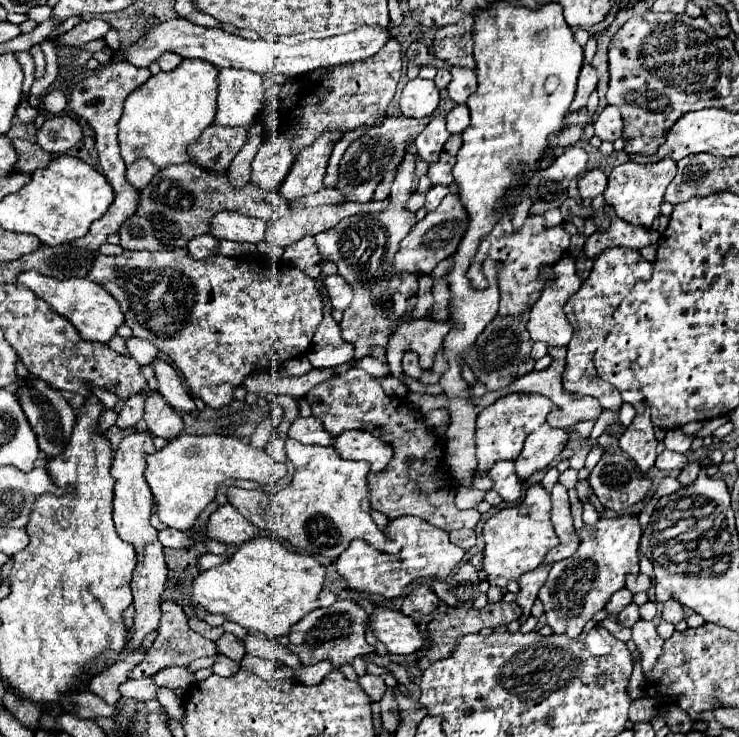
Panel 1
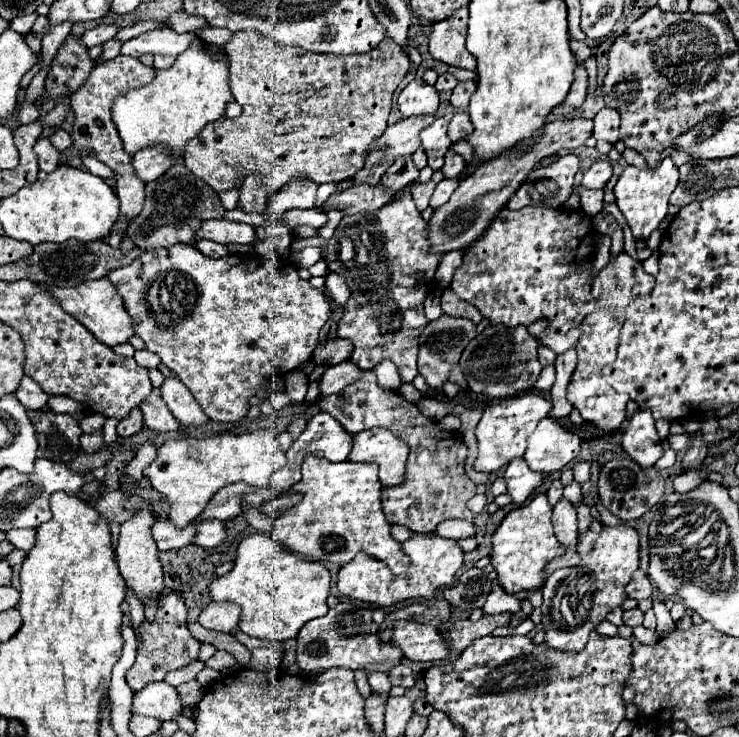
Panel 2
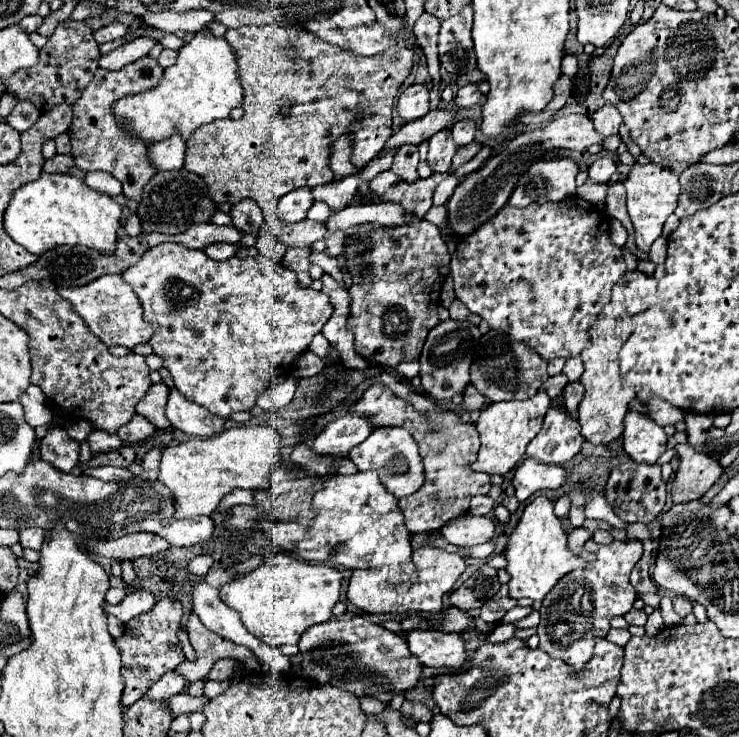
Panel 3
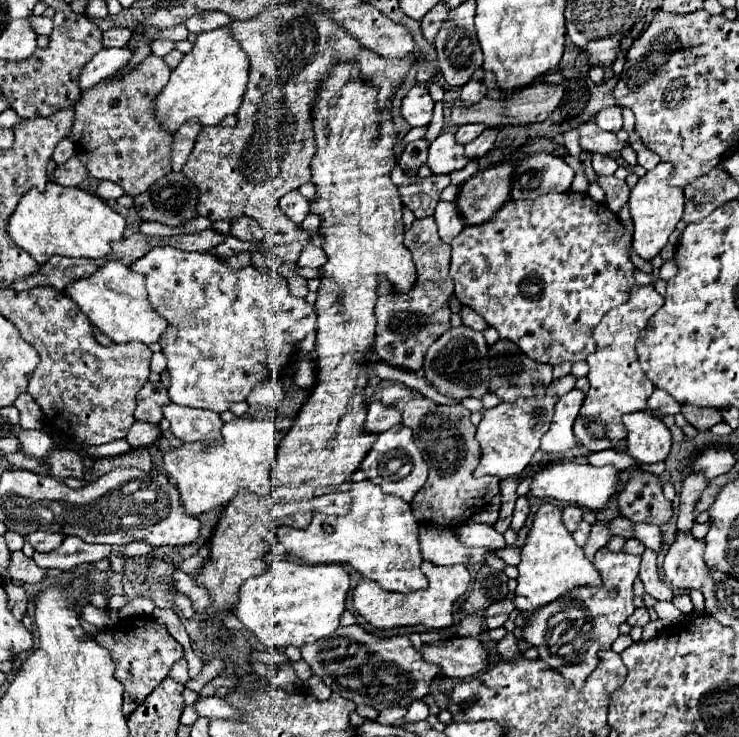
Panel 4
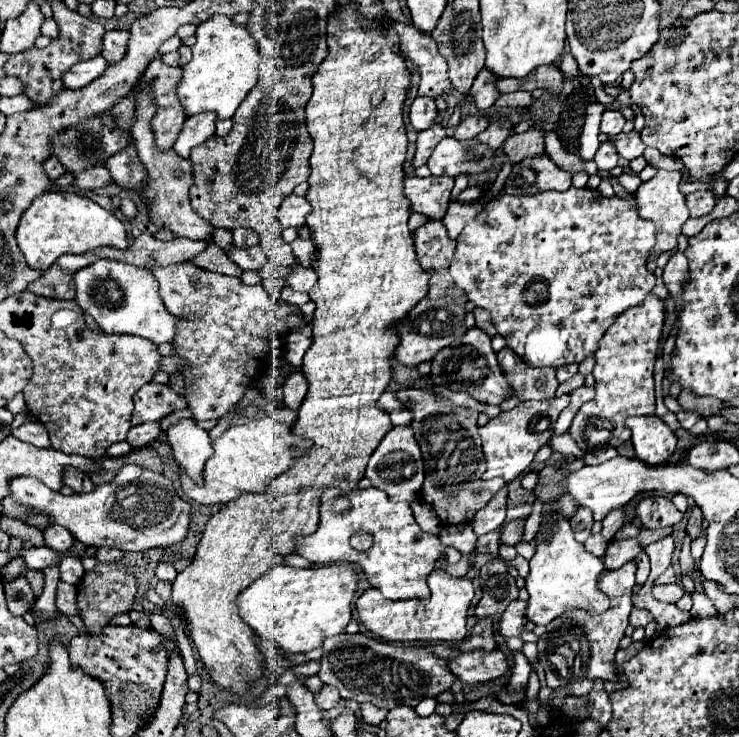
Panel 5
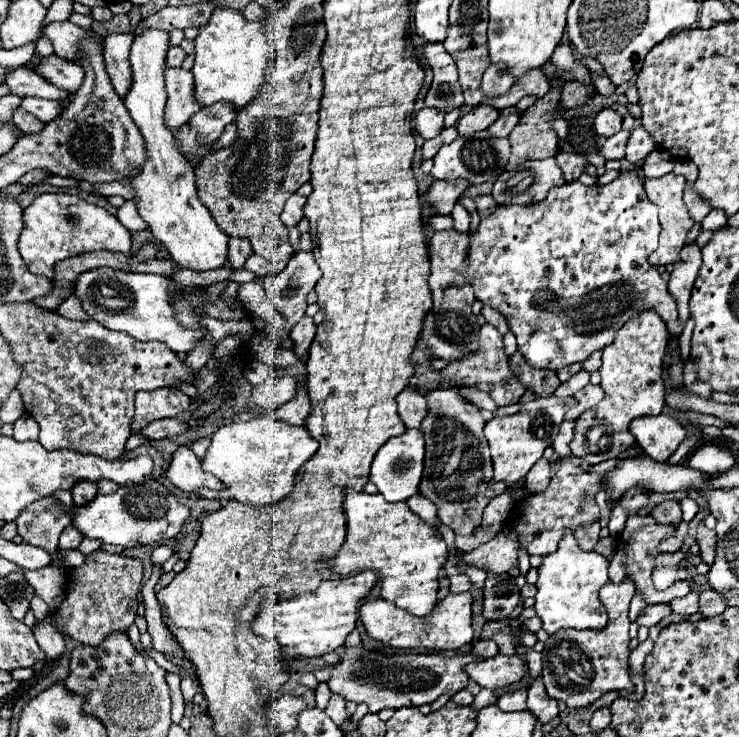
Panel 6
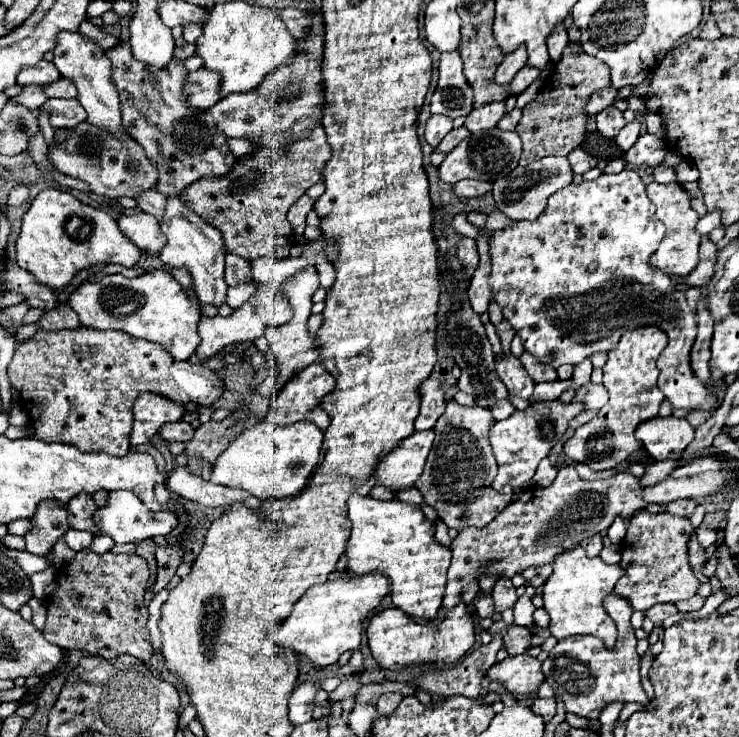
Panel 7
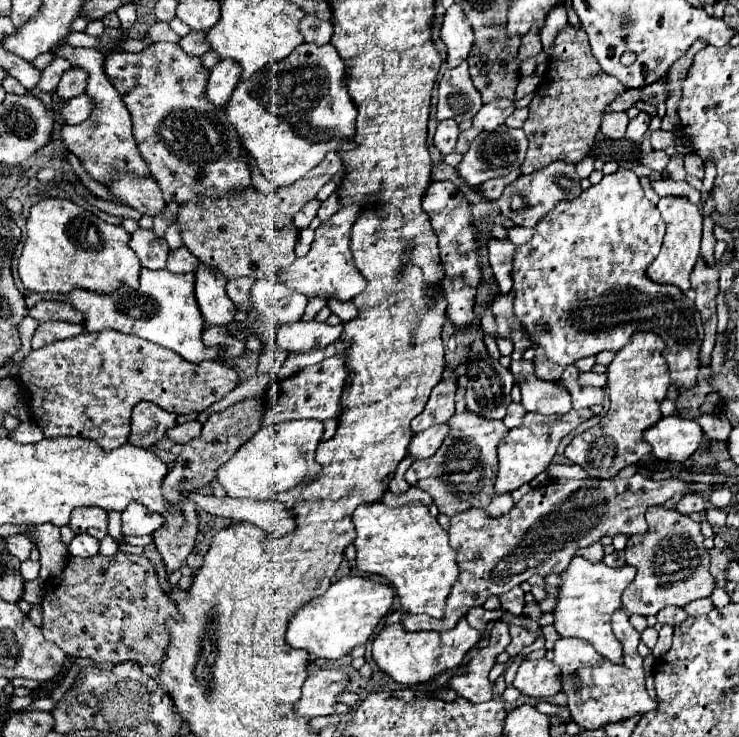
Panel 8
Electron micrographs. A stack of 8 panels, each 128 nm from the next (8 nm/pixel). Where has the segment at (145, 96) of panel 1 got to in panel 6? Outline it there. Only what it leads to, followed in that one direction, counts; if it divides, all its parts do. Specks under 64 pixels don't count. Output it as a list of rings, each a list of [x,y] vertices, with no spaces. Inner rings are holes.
[[[216,8],[212,12],[212,18],[208,24],[204,24],[200,28],[200,34],[196,36],[196,62],[194,62],[194,80],[196,80],[196,98],[200,104],[210,106],[216,102],[228,102],[232,106],[246,106],[252,98],[256,98],[260,86],[264,84],[266,76],[268,76],[268,68],[272,66],[272,40],[266,32],[266,24],[264,22],[248,22],[240,10],[232,10],[232,8]]]

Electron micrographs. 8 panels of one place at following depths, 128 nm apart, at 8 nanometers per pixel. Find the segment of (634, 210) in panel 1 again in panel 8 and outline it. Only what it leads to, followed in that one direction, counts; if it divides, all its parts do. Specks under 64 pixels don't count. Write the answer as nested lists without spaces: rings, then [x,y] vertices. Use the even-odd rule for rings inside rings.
[[[660,198],[658,210],[662,214],[662,220],[666,222],[666,236],[662,250],[658,258],[648,266],[646,274],[652,278],[652,282],[658,284],[674,284],[680,286],[684,292],[690,288],[690,272],[696,264],[696,258],[700,256],[700,238],[702,238],[702,212],[698,206],[690,204],[686,198]]]

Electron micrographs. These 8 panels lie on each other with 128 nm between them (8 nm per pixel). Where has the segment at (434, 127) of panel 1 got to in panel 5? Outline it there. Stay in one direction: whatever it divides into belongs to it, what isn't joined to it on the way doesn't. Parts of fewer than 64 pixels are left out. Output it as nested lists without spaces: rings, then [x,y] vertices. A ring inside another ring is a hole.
[[[444,138],[432,152],[428,168],[434,176],[460,176],[460,174],[482,174],[494,166],[494,148],[486,148],[480,140],[472,138],[460,142],[456,138]]]

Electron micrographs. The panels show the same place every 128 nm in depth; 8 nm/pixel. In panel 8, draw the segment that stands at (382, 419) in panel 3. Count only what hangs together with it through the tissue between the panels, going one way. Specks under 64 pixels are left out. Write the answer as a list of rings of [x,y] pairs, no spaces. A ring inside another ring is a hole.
[[[472,412],[454,414],[448,420],[452,432],[448,440],[442,444],[440,452],[430,456],[428,460],[416,460],[406,470],[406,482],[410,486],[426,490],[438,510],[446,516],[460,514],[472,506],[486,510],[490,516],[498,518],[510,512],[514,506],[510,494],[496,494],[494,480],[498,472],[498,460],[496,460],[496,448],[500,440],[506,436],[508,428],[502,420],[486,420],[482,416],[476,416]]]

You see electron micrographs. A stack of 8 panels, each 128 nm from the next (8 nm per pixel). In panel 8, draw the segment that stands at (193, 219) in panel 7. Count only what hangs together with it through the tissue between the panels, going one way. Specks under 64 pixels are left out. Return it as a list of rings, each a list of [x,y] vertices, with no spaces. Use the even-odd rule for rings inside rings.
[[[178,222],[170,224],[170,228],[166,230],[166,242],[168,242],[168,246],[170,246],[172,250],[182,246],[182,238],[180,238],[180,228],[178,228]],[[200,264],[196,270],[196,300],[206,326],[230,326],[236,306],[226,296],[226,280],[212,268]]]

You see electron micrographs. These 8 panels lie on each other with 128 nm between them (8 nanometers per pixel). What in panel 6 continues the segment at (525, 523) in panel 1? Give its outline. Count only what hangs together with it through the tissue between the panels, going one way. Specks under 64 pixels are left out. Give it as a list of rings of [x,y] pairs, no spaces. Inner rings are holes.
[[[572,532],[564,534],[560,540],[558,550],[554,554],[544,556],[544,564],[538,568],[538,594],[536,594],[536,614],[544,622],[544,630],[548,634],[556,634],[562,628],[574,630],[600,630],[606,628],[608,616],[606,608],[602,606],[598,592],[604,584],[610,582],[608,578],[608,560],[596,552],[580,550]]]

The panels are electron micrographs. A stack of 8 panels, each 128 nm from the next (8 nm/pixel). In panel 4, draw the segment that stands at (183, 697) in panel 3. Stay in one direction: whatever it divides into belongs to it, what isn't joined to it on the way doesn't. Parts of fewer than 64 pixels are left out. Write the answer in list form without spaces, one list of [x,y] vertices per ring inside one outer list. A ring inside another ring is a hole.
[[[218,696],[198,700],[194,708],[200,716],[206,716],[206,718],[228,718],[228,720],[238,718],[238,712],[226,702],[226,698],[218,698]]]

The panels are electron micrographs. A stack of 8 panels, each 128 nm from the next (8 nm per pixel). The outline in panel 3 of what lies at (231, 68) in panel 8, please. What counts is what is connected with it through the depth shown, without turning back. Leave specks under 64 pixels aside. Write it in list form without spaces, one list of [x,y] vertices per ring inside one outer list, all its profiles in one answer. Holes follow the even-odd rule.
[[[144,56],[122,70],[102,70],[98,68],[94,72],[92,82],[82,92],[80,100],[72,104],[72,124],[70,124],[70,140],[72,140],[72,158],[76,160],[76,166],[84,172],[96,172],[104,170],[112,176],[116,176],[122,182],[124,196],[140,202],[142,188],[146,182],[156,174],[156,168],[152,168],[152,162],[148,160],[148,146],[136,136],[124,136],[120,132],[120,124],[116,124],[116,116],[112,116],[112,104],[120,100],[122,96],[140,94],[146,90],[152,90],[162,80],[164,70],[160,68],[156,58]]]

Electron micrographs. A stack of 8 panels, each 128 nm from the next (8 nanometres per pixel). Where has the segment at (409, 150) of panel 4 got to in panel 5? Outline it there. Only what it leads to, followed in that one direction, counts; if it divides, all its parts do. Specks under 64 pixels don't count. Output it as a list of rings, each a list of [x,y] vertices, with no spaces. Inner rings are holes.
[[[434,124],[432,128],[418,132],[418,140],[416,140],[416,156],[414,156],[414,168],[420,168],[428,162],[432,148],[436,148],[436,144],[440,140],[444,140],[448,136],[446,128],[442,124]]]

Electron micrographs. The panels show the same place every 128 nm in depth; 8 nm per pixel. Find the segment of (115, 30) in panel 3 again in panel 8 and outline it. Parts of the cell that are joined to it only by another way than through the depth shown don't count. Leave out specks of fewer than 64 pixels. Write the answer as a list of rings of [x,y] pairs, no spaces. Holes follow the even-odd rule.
[[[158,42],[150,44],[142,52],[112,52],[106,62],[106,76],[118,90],[124,106],[128,108],[134,124],[134,138],[140,150],[140,156],[146,160],[152,178],[158,182],[164,200],[188,204],[192,200],[202,200],[204,196],[220,200],[220,196],[240,194],[252,188],[250,168],[246,160],[246,150],[236,136],[236,130],[226,118],[226,110],[212,106],[204,98],[204,84],[208,82],[208,72],[200,56],[188,56],[178,44]]]

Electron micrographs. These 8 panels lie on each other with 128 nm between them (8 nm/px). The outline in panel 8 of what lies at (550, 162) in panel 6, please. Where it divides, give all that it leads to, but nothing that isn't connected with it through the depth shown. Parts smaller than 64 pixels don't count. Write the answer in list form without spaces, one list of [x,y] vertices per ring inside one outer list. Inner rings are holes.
[[[552,162],[550,166],[546,166],[534,174],[524,174],[514,184],[510,184],[504,190],[504,194],[500,196],[498,208],[516,226],[534,228],[556,204],[560,204],[560,200],[574,200],[576,196],[580,196],[580,192],[582,192],[582,186],[580,186],[576,168],[566,162]]]

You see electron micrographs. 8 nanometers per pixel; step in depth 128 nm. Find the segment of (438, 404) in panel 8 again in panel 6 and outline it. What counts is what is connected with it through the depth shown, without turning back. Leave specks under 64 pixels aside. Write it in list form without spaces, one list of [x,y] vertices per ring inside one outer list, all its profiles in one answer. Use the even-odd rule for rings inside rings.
[[[408,386],[396,396],[396,400],[398,414],[404,420],[406,428],[420,428],[424,416],[428,416],[428,402],[424,400],[424,394],[418,388]]]

